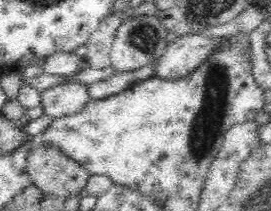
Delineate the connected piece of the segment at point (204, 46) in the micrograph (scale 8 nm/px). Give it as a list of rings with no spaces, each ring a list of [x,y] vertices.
[[[201,34],[177,37],[153,65],[153,75],[161,79],[185,77],[199,65],[203,65],[223,41],[221,37],[206,37]]]

